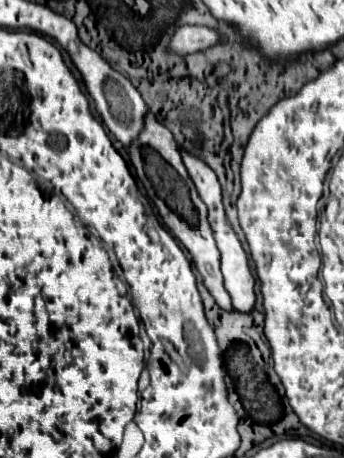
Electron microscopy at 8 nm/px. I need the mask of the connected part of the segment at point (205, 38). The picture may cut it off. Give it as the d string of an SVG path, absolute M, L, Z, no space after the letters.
M176 27L174 35L168 43L168 51L178 53L178 55L188 55L188 53L196 53L202 51L210 45L214 45L218 41L218 35L208 29L208 27Z

